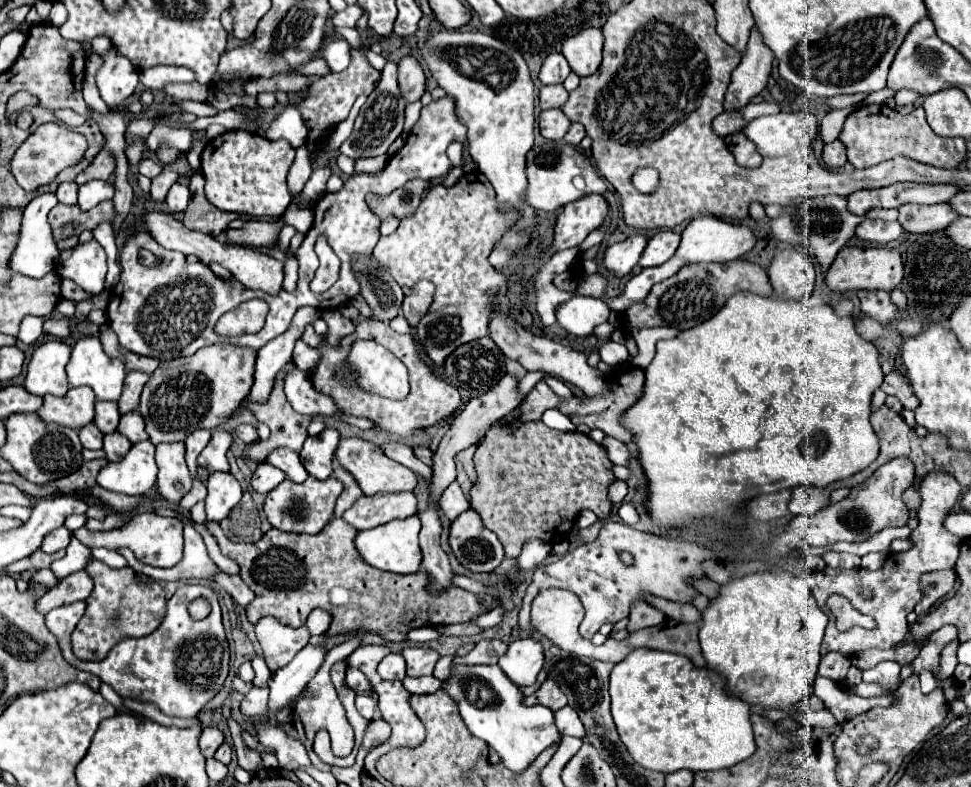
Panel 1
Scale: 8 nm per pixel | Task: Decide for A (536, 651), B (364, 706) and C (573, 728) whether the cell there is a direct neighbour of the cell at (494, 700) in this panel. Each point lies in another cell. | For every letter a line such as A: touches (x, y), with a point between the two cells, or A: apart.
A: touches (506, 675)
B: apart
C: touches (556, 724)

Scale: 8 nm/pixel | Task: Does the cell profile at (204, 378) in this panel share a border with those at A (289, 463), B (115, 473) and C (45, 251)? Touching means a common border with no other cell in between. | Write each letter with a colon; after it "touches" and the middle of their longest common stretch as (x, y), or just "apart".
A: apart
B: touches (145, 440)
C: apart

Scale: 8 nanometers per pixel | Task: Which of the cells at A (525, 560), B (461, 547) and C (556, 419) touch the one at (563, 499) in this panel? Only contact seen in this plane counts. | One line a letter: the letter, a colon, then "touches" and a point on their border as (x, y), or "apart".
A: touches (533, 538)
B: touches (490, 530)
C: touches (555, 429)

